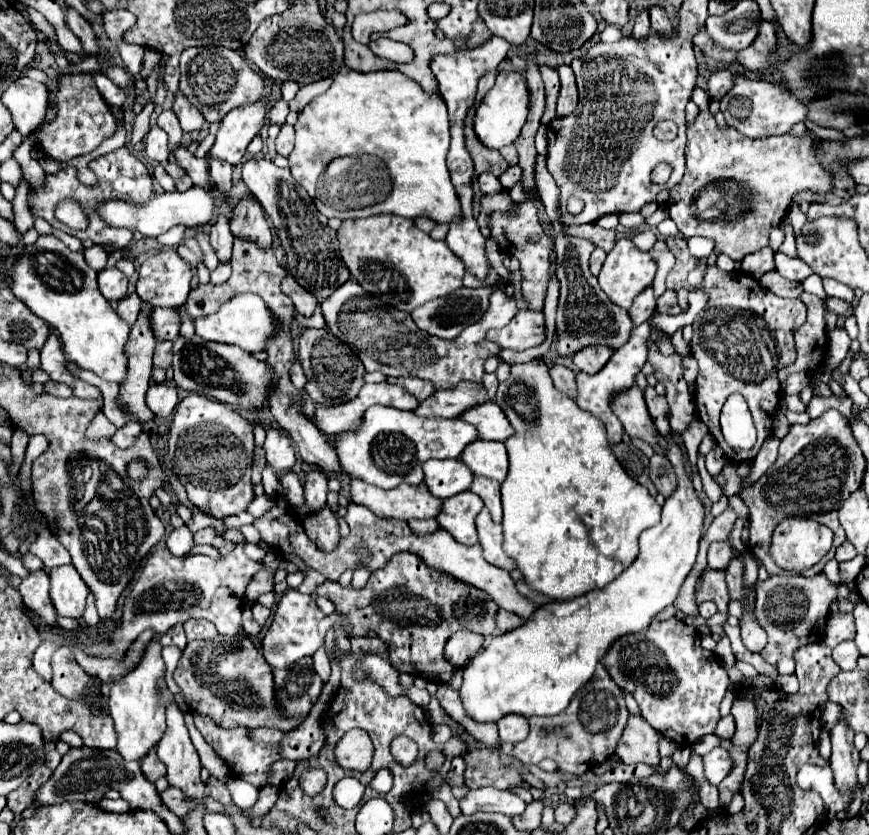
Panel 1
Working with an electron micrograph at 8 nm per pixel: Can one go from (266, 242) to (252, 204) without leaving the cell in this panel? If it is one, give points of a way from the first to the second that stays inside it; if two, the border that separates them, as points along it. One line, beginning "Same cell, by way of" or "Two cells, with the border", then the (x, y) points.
Same cell, by way of (264, 239)

